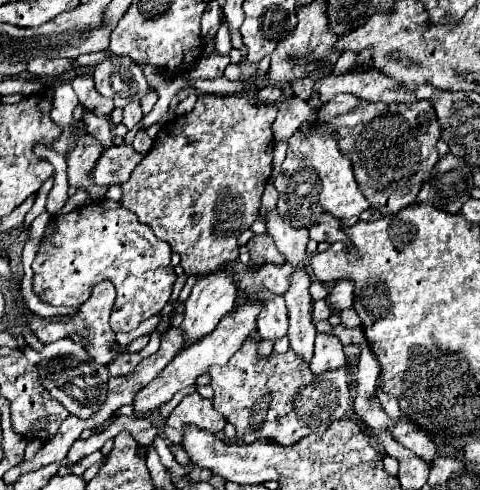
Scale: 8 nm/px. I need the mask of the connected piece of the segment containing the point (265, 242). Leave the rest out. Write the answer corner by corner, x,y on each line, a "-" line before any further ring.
255,234
247,242
247,248
249,248
251,258
263,256
271,264
285,264
285,256
275,248
275,244
273,244
273,240
271,240
269,234

